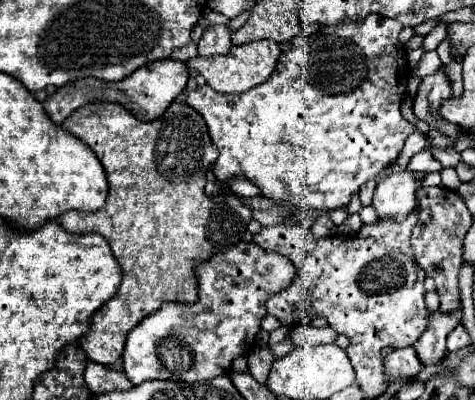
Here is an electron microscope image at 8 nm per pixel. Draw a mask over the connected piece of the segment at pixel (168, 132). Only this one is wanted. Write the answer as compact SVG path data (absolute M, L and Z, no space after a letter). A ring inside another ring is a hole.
M175 101L159 119L149 123L135 119L117 103L89 103L87 107L71 113L61 127L91 147L107 173L109 195L105 207L95 213L69 211L59 215L57 223L73 235L103 235L123 271L117 295L91 317L89 331L79 339L81 349L91 361L111 365L121 357L131 327L139 325L163 303L197 301L197 279L193 275L193 267L239 243L247 223L251 221L251 209L245 207L243 199L235 195L219 195L215 199L205 195L205 173L211 163L215 163L217 151L211 147L211 137L207 135L207 125L203 119L199 119L199 115L195 115L195 111L181 101Z

